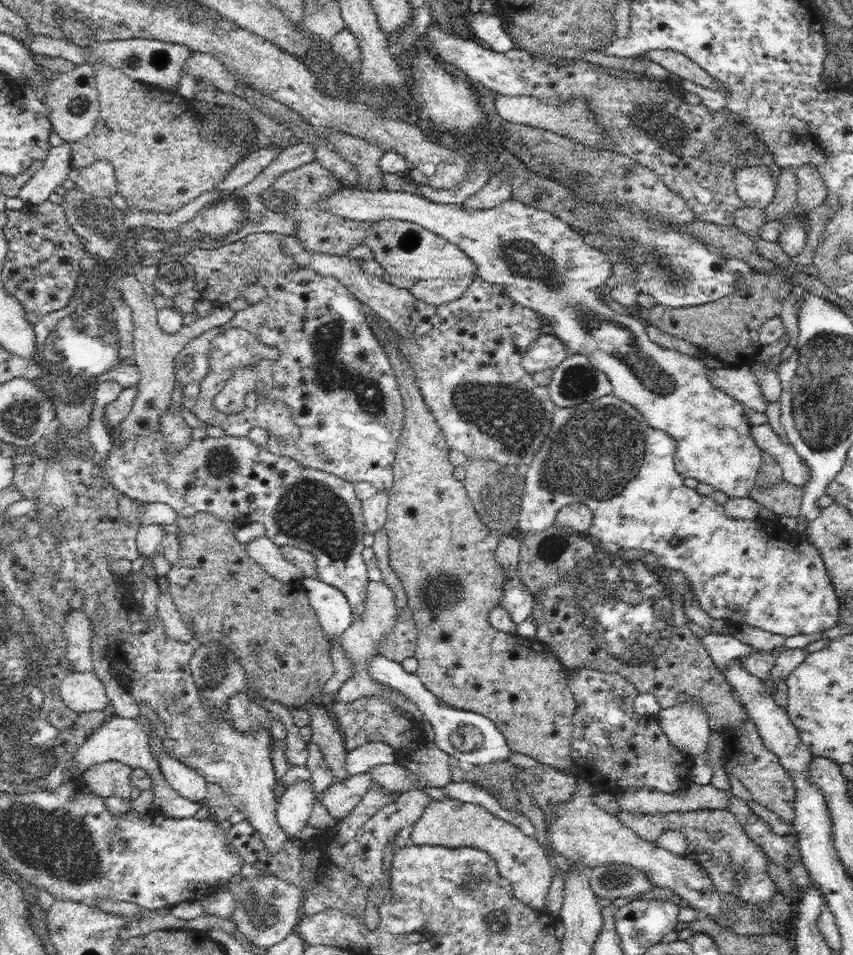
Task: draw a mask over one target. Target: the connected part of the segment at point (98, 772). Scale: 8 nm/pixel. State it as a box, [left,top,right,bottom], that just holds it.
[81,761,133,799]

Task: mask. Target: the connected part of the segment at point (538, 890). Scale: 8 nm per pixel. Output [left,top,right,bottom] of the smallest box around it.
[410,799,555,909]

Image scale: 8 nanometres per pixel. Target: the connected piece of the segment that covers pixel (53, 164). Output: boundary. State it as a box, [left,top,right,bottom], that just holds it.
[19,142,72,205]

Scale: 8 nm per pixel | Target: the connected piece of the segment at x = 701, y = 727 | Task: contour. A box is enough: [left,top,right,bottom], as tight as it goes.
[656,699,711,758]

